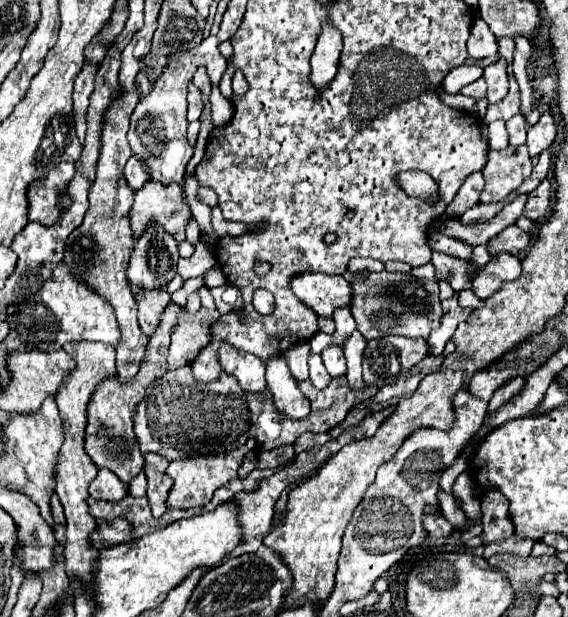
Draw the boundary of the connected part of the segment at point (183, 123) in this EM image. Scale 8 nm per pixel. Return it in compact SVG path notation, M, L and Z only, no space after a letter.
M216 36L204 38L202 44L196 46L194 50L170 54L162 74L152 82L150 94L146 98L140 98L140 102L136 104L136 108L132 112L130 130L128 130L132 152L146 160L146 164L150 166L152 180L160 182L164 186L174 184L174 182L180 184L184 180L186 164L190 162L192 152L194 152L194 148L190 146L188 138L186 138L186 128L188 128L186 94L188 94L188 82L192 80L194 70L198 66L208 68L210 80L218 86L218 82L220 82L220 78L226 70L226 58L218 50L218 38Z

